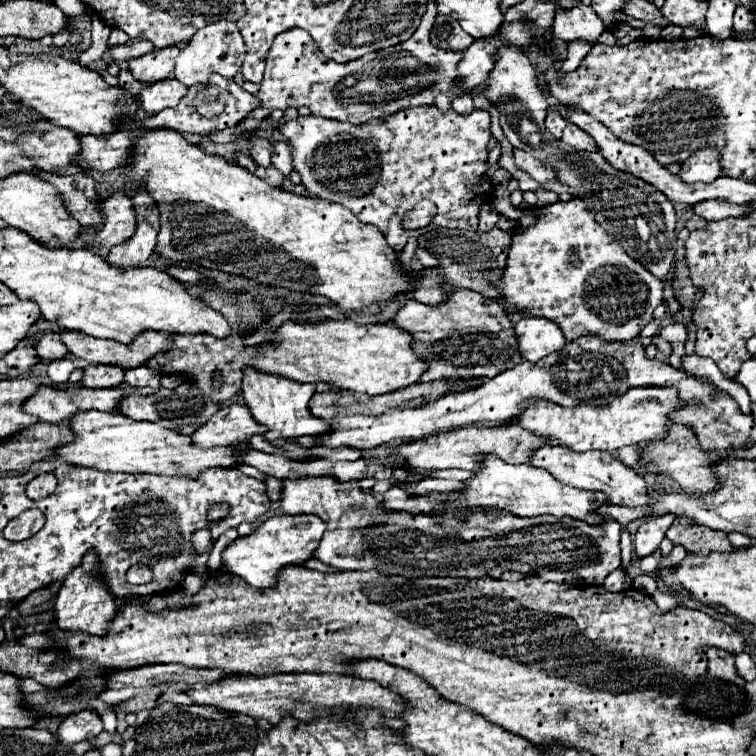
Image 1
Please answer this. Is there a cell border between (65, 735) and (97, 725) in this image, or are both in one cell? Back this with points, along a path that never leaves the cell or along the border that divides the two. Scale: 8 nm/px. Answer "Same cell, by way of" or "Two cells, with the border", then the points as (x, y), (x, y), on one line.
Same cell, by way of (81, 729)

